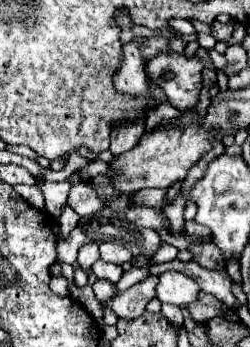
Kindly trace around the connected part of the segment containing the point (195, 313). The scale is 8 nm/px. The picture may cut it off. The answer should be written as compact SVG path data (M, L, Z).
M200 293L194 303L186 305L186 309L190 311L190 315L194 317L196 323L202 323L202 321L206 321L210 317L218 317L222 307L224 305L218 299L214 299L212 295L208 295L208 293Z

